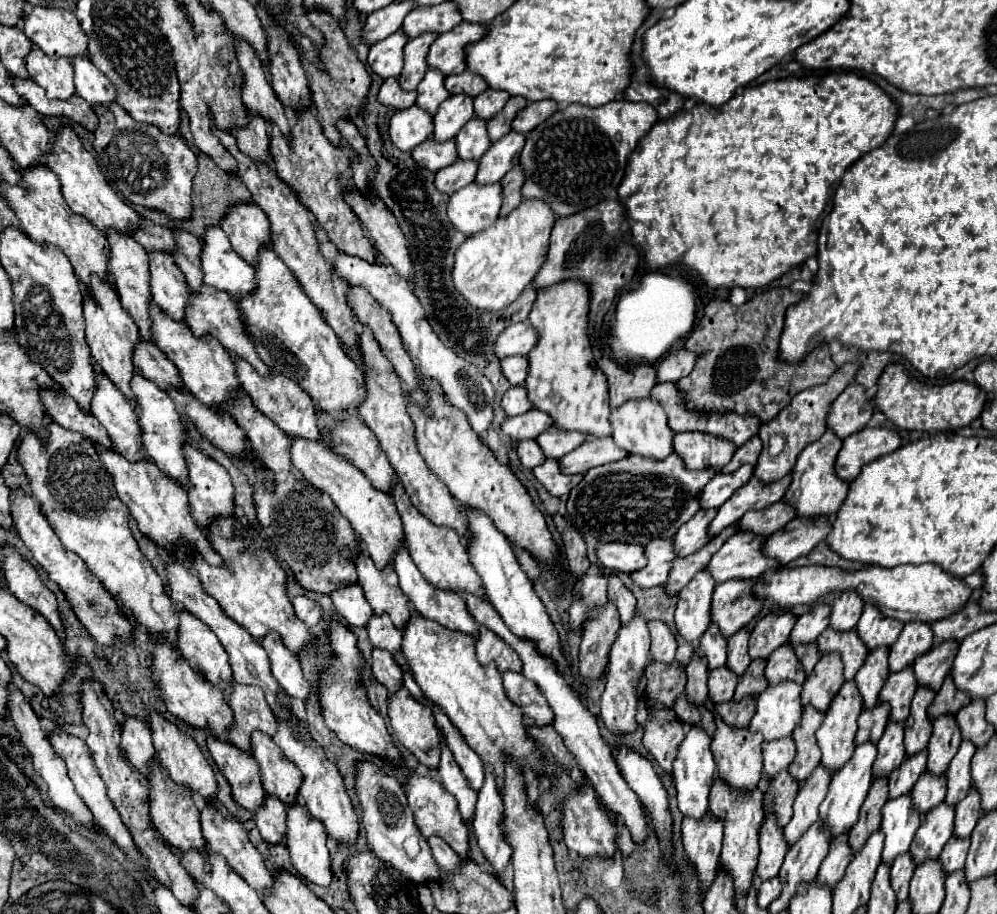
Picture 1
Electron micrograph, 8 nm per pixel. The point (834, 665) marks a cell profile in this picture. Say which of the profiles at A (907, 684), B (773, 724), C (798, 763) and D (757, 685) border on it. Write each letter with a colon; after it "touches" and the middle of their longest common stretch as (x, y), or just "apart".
A: apart
B: touches (800, 696)
C: touches (815, 707)
D: apart

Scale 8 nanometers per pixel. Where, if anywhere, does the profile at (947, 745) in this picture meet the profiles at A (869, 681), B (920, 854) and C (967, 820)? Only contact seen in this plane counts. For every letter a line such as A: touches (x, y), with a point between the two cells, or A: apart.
A: apart
B: apart
C: apart

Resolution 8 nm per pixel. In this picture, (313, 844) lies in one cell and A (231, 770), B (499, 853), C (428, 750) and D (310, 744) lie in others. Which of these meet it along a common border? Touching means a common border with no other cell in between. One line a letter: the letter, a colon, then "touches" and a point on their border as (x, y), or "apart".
A: apart
B: apart
C: apart
D: touches (313, 816)

